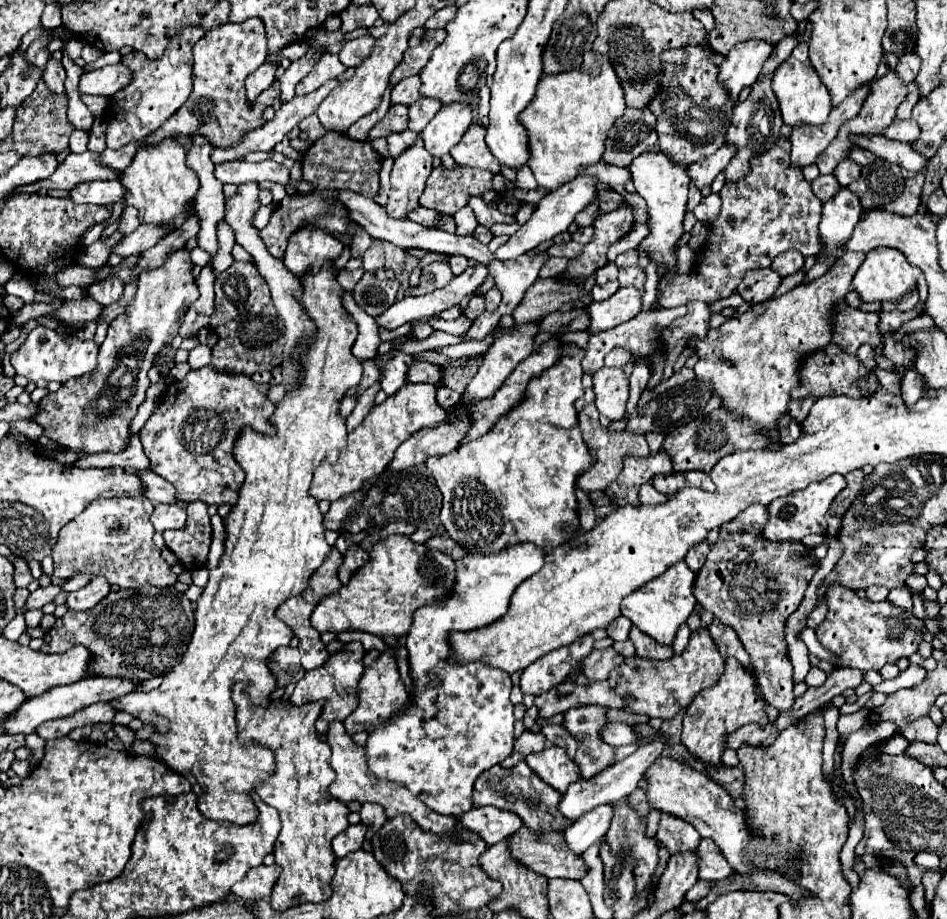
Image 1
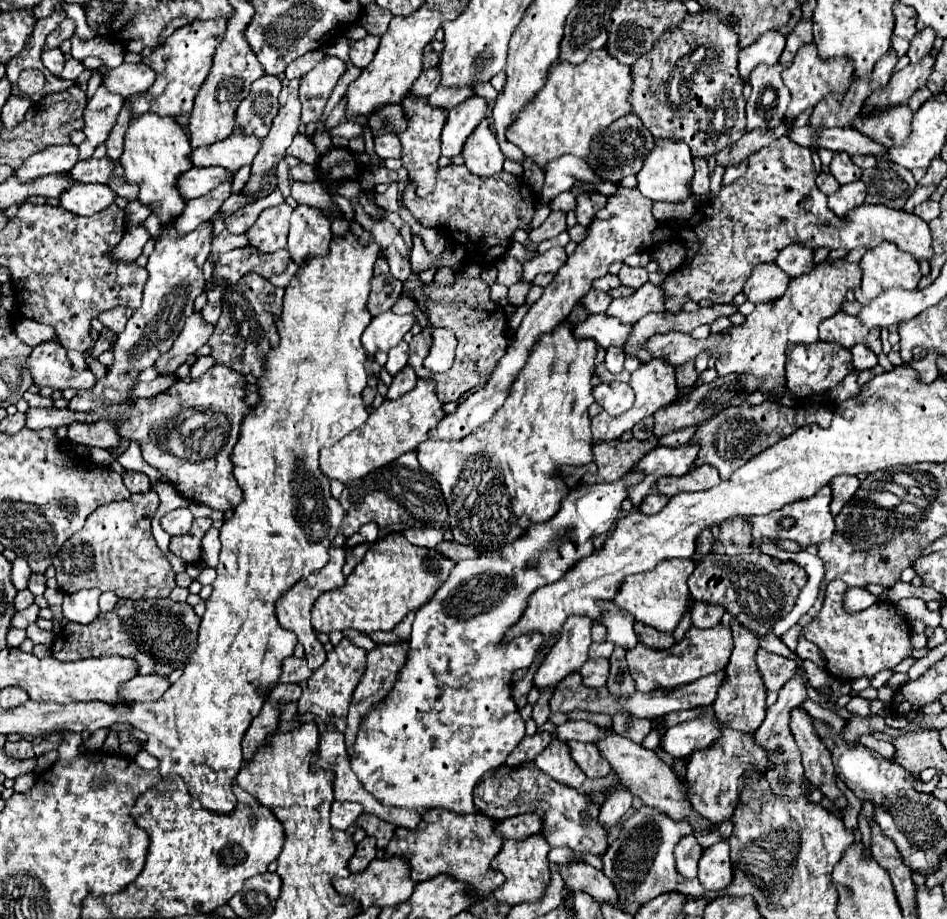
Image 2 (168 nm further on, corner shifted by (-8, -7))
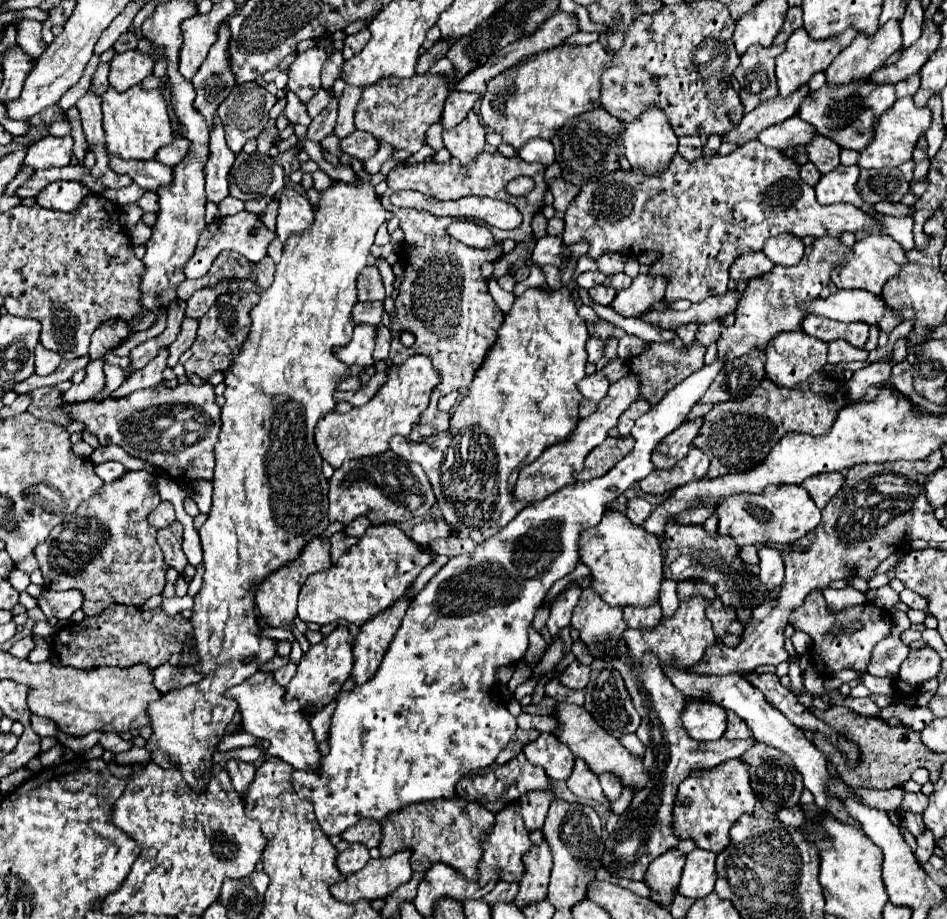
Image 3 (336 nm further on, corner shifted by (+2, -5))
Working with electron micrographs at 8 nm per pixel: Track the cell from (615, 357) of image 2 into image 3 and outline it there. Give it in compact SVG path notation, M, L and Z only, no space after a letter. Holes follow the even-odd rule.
M590 336L588 338L588 344L586 344L586 354L588 354L588 362L598 362L600 360L600 356L604 354L602 352L602 348L604 348L604 342L600 340L600 338L594 338L594 336Z

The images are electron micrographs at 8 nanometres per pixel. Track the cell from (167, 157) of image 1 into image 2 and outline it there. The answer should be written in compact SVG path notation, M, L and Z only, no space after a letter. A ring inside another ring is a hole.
M148 112L140 118L130 120L124 136L124 154L120 156L120 164L124 168L126 182L136 182L140 186L138 200L144 206L150 206L154 202L158 204L152 214L156 214L164 224L176 220L186 206L186 200L182 200L176 182L182 172L192 168L190 152L190 142L174 118L160 118L158 114Z

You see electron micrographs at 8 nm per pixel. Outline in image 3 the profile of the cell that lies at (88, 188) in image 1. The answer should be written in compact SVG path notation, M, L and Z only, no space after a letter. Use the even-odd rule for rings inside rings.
M52 182L36 196L36 204L62 212L72 212L88 196L88 188L80 182Z

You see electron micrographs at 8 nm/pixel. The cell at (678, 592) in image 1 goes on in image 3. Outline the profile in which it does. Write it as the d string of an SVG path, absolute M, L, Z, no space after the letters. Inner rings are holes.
M618 510L604 512L604 520L596 524L596 528L586 528L580 536L580 560L590 568L590 586L606 600L610 606L650 606L658 600L658 590L662 584L662 550L658 538L644 532L642 526L632 524L624 514Z

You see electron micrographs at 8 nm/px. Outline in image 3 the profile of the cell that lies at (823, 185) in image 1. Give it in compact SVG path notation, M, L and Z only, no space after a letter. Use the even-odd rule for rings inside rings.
M806 162L806 164L800 168L800 176L802 176L802 180L804 180L806 184L810 184L810 186L814 186L814 184L820 180L820 172L818 172L818 168L816 168L812 162Z

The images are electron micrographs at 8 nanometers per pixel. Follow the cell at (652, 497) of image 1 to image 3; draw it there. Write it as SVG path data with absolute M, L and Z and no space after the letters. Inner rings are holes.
M632 498L628 500L628 508L626 508L626 516L630 518L632 524L644 524L644 520L650 516L652 506L650 502L646 502L644 498Z

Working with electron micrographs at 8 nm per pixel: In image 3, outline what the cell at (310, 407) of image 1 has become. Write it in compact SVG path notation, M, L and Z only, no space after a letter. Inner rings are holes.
M356 176L356 180L352 184L346 184L346 182L332 182L332 186L328 186L326 190L320 192L320 204L314 206L314 224L308 232L302 232L302 234L296 234L292 238L288 238L284 242L284 250L282 250L282 260L276 264L276 274L274 274L274 282L270 284L270 288L266 288L262 292L262 298L260 302L252 308L250 312L250 318L252 318L252 324L250 324L250 332L248 332L248 338L246 342L242 344L236 360L232 360L232 366L228 370L224 370L224 384L226 384L226 390L224 390L224 406L220 410L220 416L222 416L222 426L220 426L220 434L218 434L218 442L214 446L214 454L216 454L216 468L214 468L214 476L212 476L212 484L214 484L214 494L212 494L212 508L208 512L208 520L204 522L204 526L200 528L200 540L202 540L202 550L204 550L204 584L200 588L200 592L194 596L194 618L192 618L192 626L194 626L194 632L192 636L188 636L188 640L192 642L192 648L186 648L184 652L186 654L198 654L200 656L200 662L194 664L196 670L204 672L204 680L200 684L194 684L194 686L186 686L182 690L174 690L174 692L168 692L164 694L160 700L152 702L148 706L148 716L152 720L152 732L154 736L150 738L148 742L148 750L154 750L154 748L162 748L166 752L170 752L172 760L176 762L176 768L184 772L184 780L190 784L190 788L196 788L196 792L202 792L202 786L206 784L206 780L202 776L208 776L210 770L212 770L212 754L216 750L216 744L220 742L220 738L224 736L226 732L226 726L232 722L234 718L234 712L238 710L238 704L236 700L230 700L224 696L224 692L240 682L244 682L246 678L250 678L254 672L258 672L260 664L272 660L276 656L276 640L272 638L260 638L258 632L258 614L254 610L254 594L256 594L256 586L268 576L272 574L274 570L278 570L280 566L288 564L290 560L298 558L298 554L302 552L304 544L310 542L314 536L322 534L326 530L326 526L330 524L328 522L328 480L324 478L322 474L322 456L320 452L316 450L316 444L314 444L314 426L316 422L334 412L334 406L336 406L336 400L334 400L334 390L338 388L338 384L346 378L346 372L348 372L348 366L342 364L340 360L334 358L332 354L332 348L334 346L344 346L348 344L348 340L352 338L352 330L354 330L354 324L352 324L352 306L358 302L356 300L356 278L360 274L360 270L366 266L366 258L370 254L370 246L374 244L374 236L376 236L376 230L380 224L384 224L386 220L386 210L382 208L380 204L380 196L376 194L374 186L364 182L360 176ZM254 656L252 662L244 662L244 658L250 658ZM202 764L202 768L198 768Z

